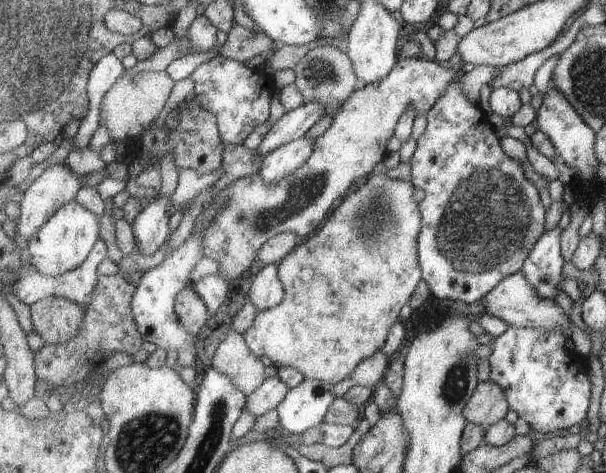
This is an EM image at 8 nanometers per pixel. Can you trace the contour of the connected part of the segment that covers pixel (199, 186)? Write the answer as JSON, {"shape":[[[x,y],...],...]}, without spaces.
{"shape":[[[222,167],[211,174],[199,174],[190,168],[181,168],[179,171],[180,183],[175,193],[171,197],[172,203],[178,208],[187,204],[188,201],[194,201],[199,193],[211,188],[224,175]]]}

